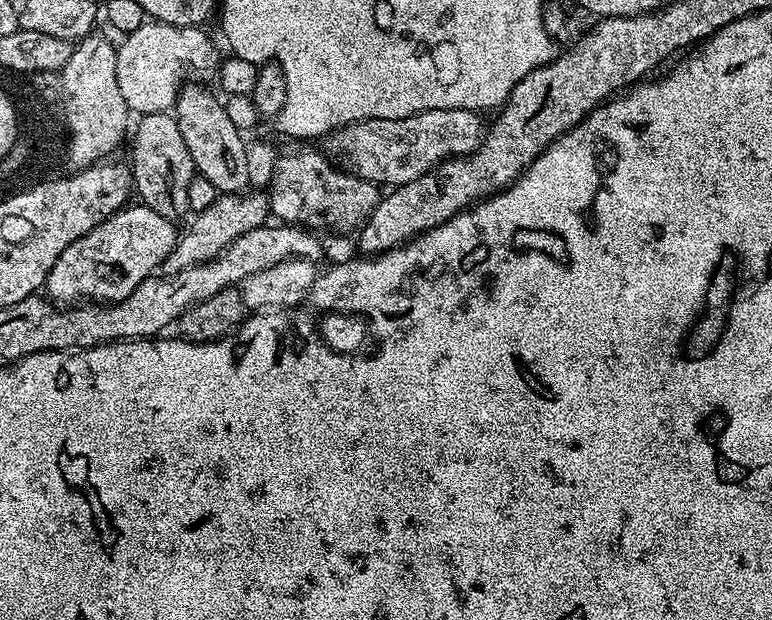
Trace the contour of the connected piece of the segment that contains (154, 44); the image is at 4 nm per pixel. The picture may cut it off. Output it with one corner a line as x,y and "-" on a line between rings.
145,22
120,40
116,48
118,90
122,90
122,98
133,113
168,112
176,103
187,72
196,82
208,82
204,80
211,76
213,79
219,73
222,54
204,31
203,27
179,28

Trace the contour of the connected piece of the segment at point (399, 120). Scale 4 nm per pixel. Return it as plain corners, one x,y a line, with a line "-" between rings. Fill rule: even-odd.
426,108
413,116
365,116
353,124
337,128
327,137
328,144
340,156
348,156
353,169
363,178
377,185
395,186
414,182
422,174
440,167
449,158
467,158
480,147
485,135
486,124
480,121
481,113
471,108

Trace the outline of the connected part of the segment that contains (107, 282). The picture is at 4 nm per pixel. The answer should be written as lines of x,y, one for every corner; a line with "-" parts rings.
139,202
119,208
58,254
58,262
54,262
46,281
47,299
60,306
72,306
77,301
115,304
117,300
125,300
142,281
153,275
154,268
148,260
166,259
178,239
176,227
173,221

